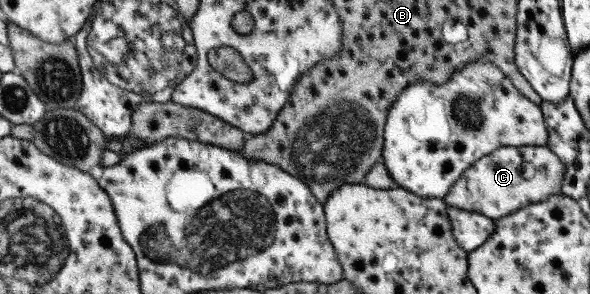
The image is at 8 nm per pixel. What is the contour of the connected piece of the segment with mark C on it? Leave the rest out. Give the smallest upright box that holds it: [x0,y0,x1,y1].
[442,146,564,219]

